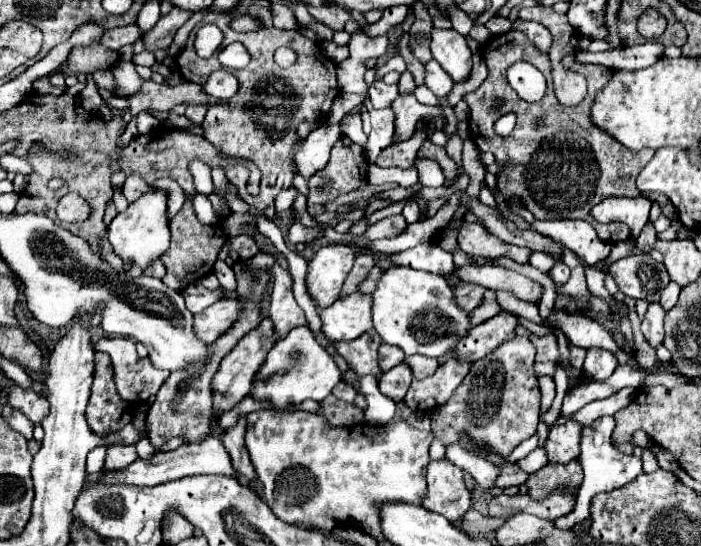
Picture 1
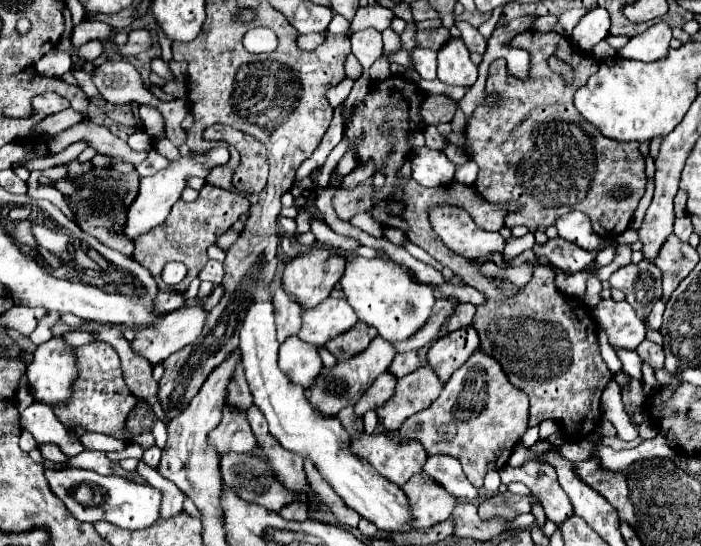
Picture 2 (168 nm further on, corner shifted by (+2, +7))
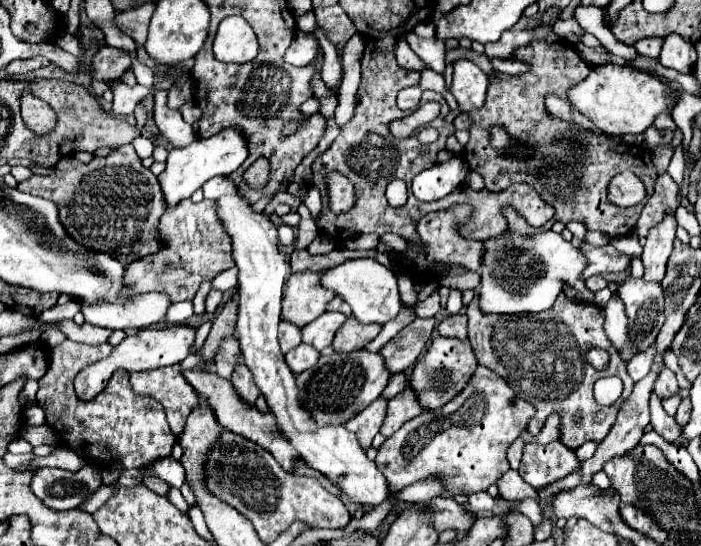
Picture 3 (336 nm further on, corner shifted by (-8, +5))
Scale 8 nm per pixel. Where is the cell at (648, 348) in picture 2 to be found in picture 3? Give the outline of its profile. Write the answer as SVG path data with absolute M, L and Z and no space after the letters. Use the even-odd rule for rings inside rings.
M663 365L661 371L659 371L659 375L657 375L657 379L655 379L655 393L663 399L663 397L675 395L677 389L679 389L679 385L677 385L675 373L667 365Z

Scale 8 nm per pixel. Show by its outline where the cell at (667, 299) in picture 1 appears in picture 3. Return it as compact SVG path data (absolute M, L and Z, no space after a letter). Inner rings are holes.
M653 341L643 353L639 353L637 357L633 357L633 359L627 363L627 371L629 371L629 375L631 375L633 381L641 381L641 379L651 371L653 355L655 355L655 341Z

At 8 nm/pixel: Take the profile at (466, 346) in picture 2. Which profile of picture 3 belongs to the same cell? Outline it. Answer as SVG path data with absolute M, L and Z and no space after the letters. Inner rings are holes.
M437 337L433 339L425 357L421 357L413 367L409 383L419 395L419 401L423 403L425 409L439 409L469 383L475 367L477 367L477 359L475 359L473 347L469 345L469 339L461 341L461 339Z

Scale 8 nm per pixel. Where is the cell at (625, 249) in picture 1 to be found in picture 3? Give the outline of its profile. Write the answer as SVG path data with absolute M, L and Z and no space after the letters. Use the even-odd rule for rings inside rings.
M651 393L651 425L665 441L675 441L681 433L681 427L675 423L673 417L665 413L661 399L655 397L653 393Z

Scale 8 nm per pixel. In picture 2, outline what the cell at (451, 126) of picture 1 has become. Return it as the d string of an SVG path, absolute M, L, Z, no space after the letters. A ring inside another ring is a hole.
M451 39L439 51L437 79L447 85L471 87L477 81L477 65L469 57L469 49L461 39Z

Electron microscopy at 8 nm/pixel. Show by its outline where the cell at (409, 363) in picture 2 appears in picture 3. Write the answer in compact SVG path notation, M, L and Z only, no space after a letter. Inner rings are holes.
M395 373L391 379L389 379L389 383L387 383L387 387L385 387L385 391L383 391L383 397L385 399L391 399L395 393L399 393L399 391L403 391L405 387L407 387L407 375L405 373Z

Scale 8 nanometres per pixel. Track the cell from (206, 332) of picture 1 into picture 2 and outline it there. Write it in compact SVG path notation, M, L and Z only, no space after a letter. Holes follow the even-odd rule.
M201 305L171 311L161 319L161 325L157 325L157 329L139 329L135 333L131 349L153 365L163 363L169 355L197 339L205 325L205 319L207 313L201 309Z

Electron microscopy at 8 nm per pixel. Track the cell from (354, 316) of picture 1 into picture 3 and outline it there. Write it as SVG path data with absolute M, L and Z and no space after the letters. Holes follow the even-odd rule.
M327 311L321 317L317 317L315 321L311 321L309 325L305 325L301 329L303 333L303 343L313 345L317 351L321 351L323 347L329 347L337 329L347 321L347 315L343 313L335 313L335 311Z

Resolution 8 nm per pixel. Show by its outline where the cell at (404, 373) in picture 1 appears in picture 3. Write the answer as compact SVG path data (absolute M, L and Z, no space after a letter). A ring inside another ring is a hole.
M379 397L367 409L363 409L359 415L355 415L349 423L345 423L345 427L357 435L363 449L367 449L371 445L373 437L381 429L381 423L383 423L385 411L387 411L387 403L389 401L385 397Z

